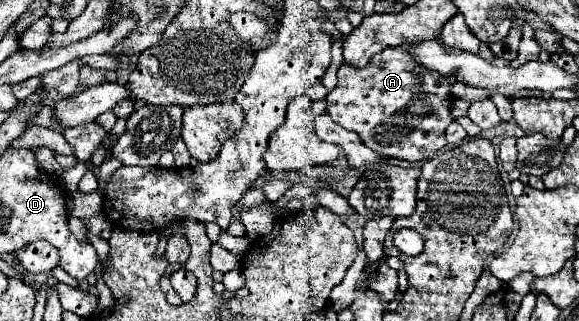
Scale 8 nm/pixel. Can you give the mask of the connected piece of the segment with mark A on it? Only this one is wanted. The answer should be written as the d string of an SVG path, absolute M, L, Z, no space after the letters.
M405 42L381 50L365 68L341 64L337 70L337 88L327 94L327 112L339 126L357 132L361 142L373 152L385 158L421 162L429 160L447 144L445 128L453 122L451 86L455 78L439 78L439 74L419 70L405 50L409 46Z

